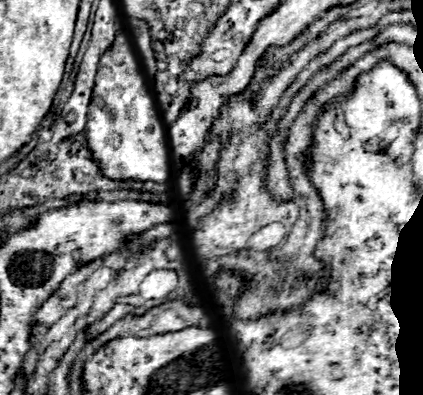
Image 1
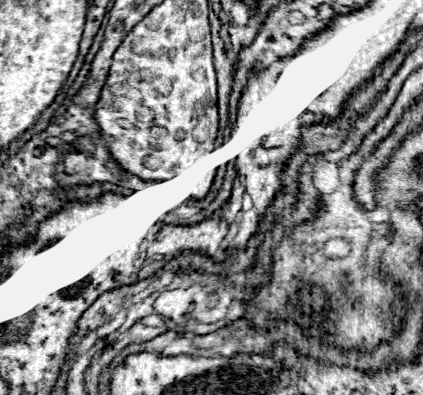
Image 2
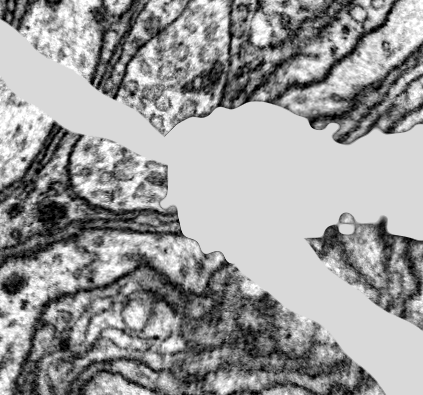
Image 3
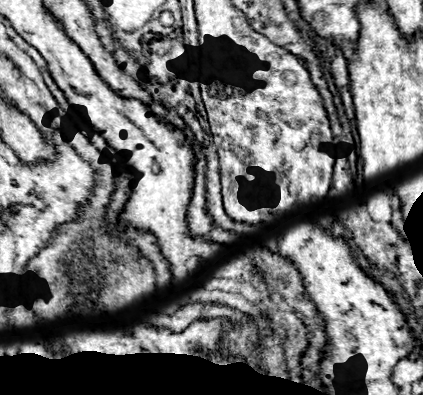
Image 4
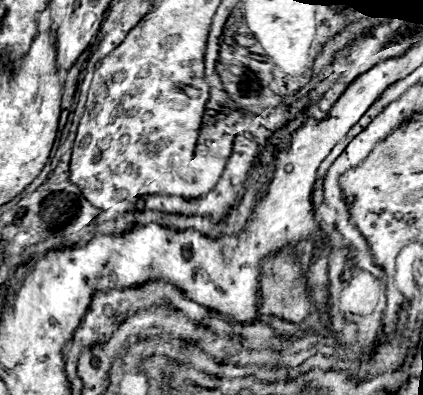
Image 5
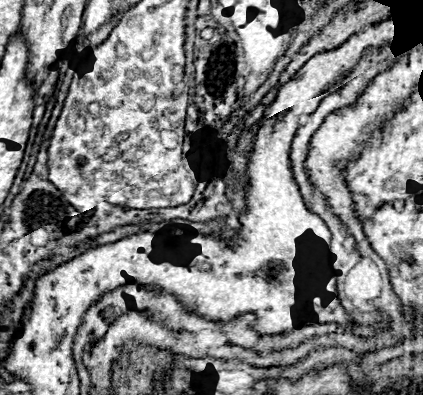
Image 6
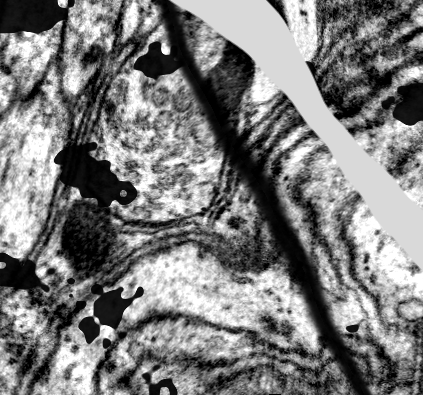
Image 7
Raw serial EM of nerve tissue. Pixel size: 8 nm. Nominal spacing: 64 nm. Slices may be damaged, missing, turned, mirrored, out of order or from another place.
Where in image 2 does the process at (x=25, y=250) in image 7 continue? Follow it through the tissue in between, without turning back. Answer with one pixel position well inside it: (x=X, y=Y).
(x=28, y=50)

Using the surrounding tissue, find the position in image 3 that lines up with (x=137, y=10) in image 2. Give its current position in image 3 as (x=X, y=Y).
(x=152, y=28)

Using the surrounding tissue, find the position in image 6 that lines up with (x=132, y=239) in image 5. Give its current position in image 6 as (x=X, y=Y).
(x=113, y=239)

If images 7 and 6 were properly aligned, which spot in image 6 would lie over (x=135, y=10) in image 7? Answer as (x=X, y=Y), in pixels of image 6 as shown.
(x=100, y=8)

